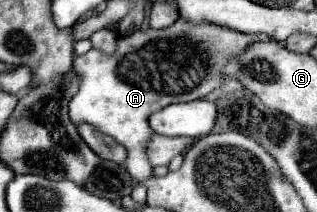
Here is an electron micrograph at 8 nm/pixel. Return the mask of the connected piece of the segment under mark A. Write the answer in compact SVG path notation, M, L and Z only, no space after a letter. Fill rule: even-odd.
M179 18L171 26L163 30L153 30L153 28L141 28L135 30L133 34L119 36L117 38L117 50L113 54L105 54L101 50L89 50L83 56L75 56L73 60L73 70L79 76L79 92L73 96L69 102L69 118L73 124L89 122L103 134L113 136L117 142L121 142L127 152L129 152L129 174L137 178L139 182L147 180L153 176L153 168L147 160L147 142L153 136L153 130L149 126L149 116L169 104L175 102L191 102L205 98L211 94L215 88L221 86L221 68L229 62L229 58L243 54L253 42L257 42L257 36L243 34L225 26L209 24L209 22L199 22L193 24L185 18ZM165 84L175 84L175 90L165 88Z

